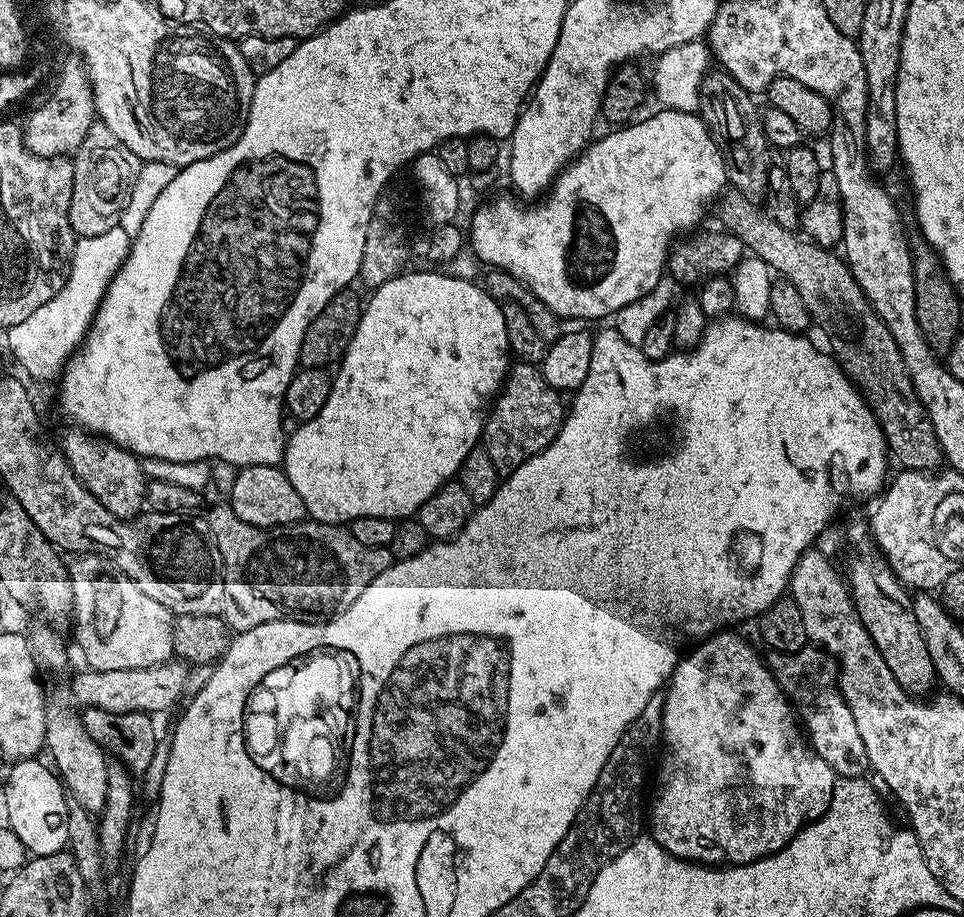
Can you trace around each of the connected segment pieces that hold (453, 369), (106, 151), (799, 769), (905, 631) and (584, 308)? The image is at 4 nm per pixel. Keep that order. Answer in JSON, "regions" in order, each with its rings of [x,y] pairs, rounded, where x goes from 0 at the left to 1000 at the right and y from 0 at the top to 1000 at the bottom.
{"regions":[[[[419,294],[415,300],[405,303],[385,320],[373,341],[371,360],[365,366],[361,387],[353,394],[346,406],[342,434],[338,443],[326,456],[314,459],[307,472],[298,477],[295,485],[293,509],[301,521],[305,534],[313,542],[316,559],[333,571],[360,573],[377,563],[395,563],[412,569],[427,565],[435,559],[438,547],[446,543],[461,528],[466,527],[476,516],[479,504],[495,487],[502,474],[504,450],[512,433],[523,421],[529,400],[529,385],[525,369],[525,351],[520,328],[506,322],[497,309],[490,305],[476,305],[462,300],[460,296],[425,297]]],[[[98,133],[85,150],[85,159],[74,171],[77,194],[73,212],[73,246],[80,258],[106,255],[121,248],[127,229],[133,222],[147,176],[114,142],[114,137]]],[[[747,687],[742,691],[727,697],[725,701],[721,703],[722,707],[718,712],[711,714],[706,719],[705,723],[701,725],[701,730],[697,733],[697,736],[691,747],[691,754],[688,756],[687,762],[689,764],[689,773],[687,774],[687,796],[689,802],[687,804],[687,824],[689,820],[689,834],[685,838],[685,865],[680,868],[680,874],[675,874],[674,877],[674,899],[676,894],[676,904],[674,904],[674,911],[677,916],[683,919],[695,931],[699,931],[704,938],[717,938],[723,942],[729,942],[731,944],[758,944],[761,942],[777,942],[783,938],[789,938],[793,933],[802,933],[803,930],[809,929],[816,923],[823,914],[834,904],[834,900],[843,899],[845,894],[851,894],[857,888],[857,883],[861,879],[863,874],[863,867],[865,866],[865,857],[869,850],[867,841],[864,840],[853,826],[840,815],[839,808],[836,806],[835,799],[832,797],[831,791],[828,788],[827,778],[824,775],[823,769],[820,767],[816,759],[814,759],[812,752],[809,750],[808,744],[801,735],[801,730],[797,727],[796,723],[790,719],[786,712],[780,708],[780,702],[776,698],[771,698],[770,695],[763,690],[763,687]]],[[[899,566],[884,567],[880,571],[878,636],[884,647],[890,674],[894,674],[894,683],[898,683],[902,696],[915,713],[919,726],[923,726],[927,739],[941,755],[966,756],[967,745],[970,747],[973,742],[971,726],[965,709],[962,708],[952,674],[948,674],[947,651],[940,638],[927,627],[924,617],[909,597]]],[[[689,118],[684,121],[677,126],[670,128],[669,131],[662,132],[661,135],[652,134],[650,137],[640,138],[643,140],[640,144],[624,149],[622,154],[619,152],[611,156],[610,160],[577,193],[577,197],[563,215],[564,222],[552,220],[549,221],[552,222],[549,227],[543,227],[538,222],[540,221],[538,217],[530,218],[527,214],[519,214],[507,222],[499,221],[488,236],[490,237],[488,270],[497,287],[520,297],[527,297],[533,303],[537,303],[553,321],[562,325],[562,329],[566,329],[566,334],[571,334],[571,338],[575,338],[577,345],[582,347],[590,345],[593,349],[618,349],[621,345],[634,346],[641,338],[645,338],[645,334],[666,325],[666,321],[674,321],[674,316],[678,316],[678,312],[683,312],[683,308],[691,299],[690,292],[695,282],[695,272],[699,266],[697,261],[704,253],[720,248],[730,236],[730,227],[722,218],[689,218],[689,196],[701,205],[723,205],[726,209],[734,209],[738,205],[750,206],[755,201],[755,185],[751,178],[750,165],[725,125],[722,122],[704,122],[698,118]]]]}

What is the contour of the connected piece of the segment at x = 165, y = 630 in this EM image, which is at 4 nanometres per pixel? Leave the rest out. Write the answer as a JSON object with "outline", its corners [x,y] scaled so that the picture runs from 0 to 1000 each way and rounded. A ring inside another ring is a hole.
{"outline":[[[83,604],[73,615],[75,629],[74,679],[79,679],[79,702],[92,730],[135,731],[173,724],[180,715],[179,668],[168,656],[156,652],[121,619],[103,604]]]}

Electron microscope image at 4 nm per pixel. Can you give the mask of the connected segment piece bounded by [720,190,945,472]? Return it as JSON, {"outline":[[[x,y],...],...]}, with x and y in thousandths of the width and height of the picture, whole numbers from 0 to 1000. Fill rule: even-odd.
{"outline":[[[755,207],[751,212],[752,214],[747,218],[747,240],[752,244],[750,248],[761,254],[779,278],[795,286],[806,302],[824,308],[828,322],[832,324],[832,329],[840,342],[842,353],[855,361],[862,387],[905,444],[905,450],[911,456],[917,470],[917,480],[921,483],[924,501],[928,505],[930,502],[935,511],[947,515],[974,511],[980,505],[979,492],[973,482],[973,473],[969,473],[969,465],[956,438],[950,433],[950,426],[944,417],[944,408],[940,403],[940,395],[932,382],[932,373],[927,373],[923,360],[915,351],[913,344],[907,339],[896,317],[890,312],[886,299],[880,293],[880,285],[868,278],[866,274],[852,270],[842,262],[827,255],[823,250],[807,246],[807,242],[801,239],[794,228],[793,231],[788,228],[789,224],[785,219],[776,218],[769,209]]]}

